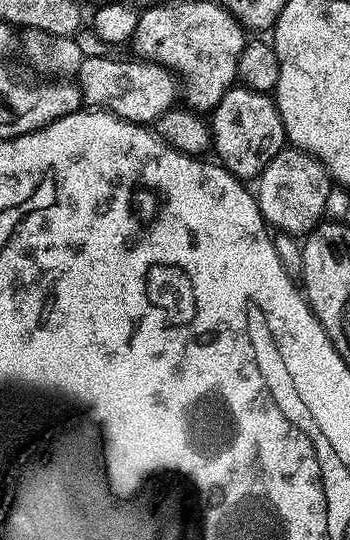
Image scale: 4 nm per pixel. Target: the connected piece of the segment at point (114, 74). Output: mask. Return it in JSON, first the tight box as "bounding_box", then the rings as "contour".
{"bounding_box":[77,55,181,125],"contour":[[[114,55],[84,56],[77,71],[77,83],[83,91],[84,105],[111,112],[131,124],[154,125],[169,109],[176,107],[181,96],[181,84],[176,73],[152,60],[130,58],[114,60]]]}

